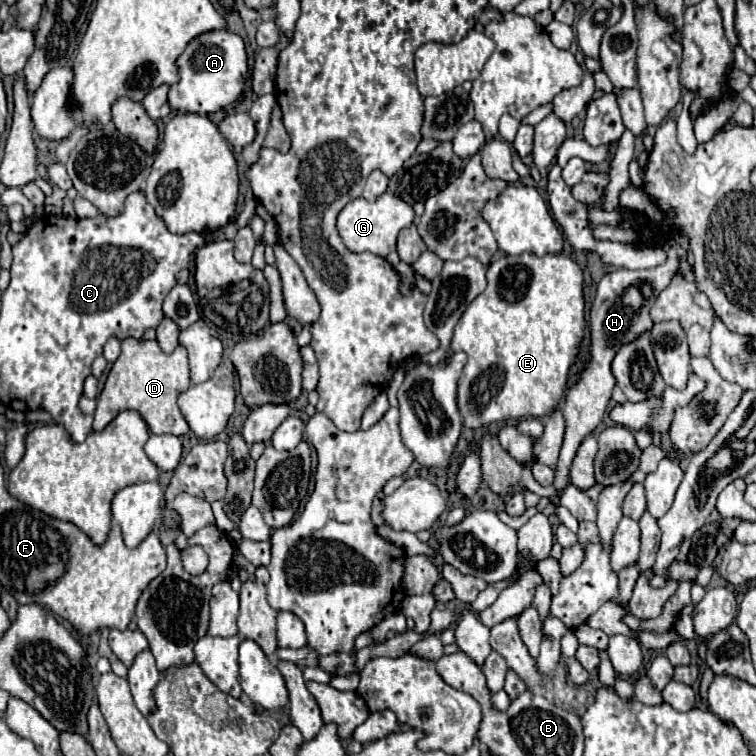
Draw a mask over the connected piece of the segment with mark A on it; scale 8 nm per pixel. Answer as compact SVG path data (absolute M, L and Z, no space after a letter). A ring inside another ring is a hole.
M228 29L204 33L202 37L190 41L190 45L178 57L180 81L170 87L168 101L172 109L190 111L198 115L210 115L220 109L226 109L234 105L240 93L244 91L246 79L242 71L248 71L248 55L244 39L236 33L230 33Z

